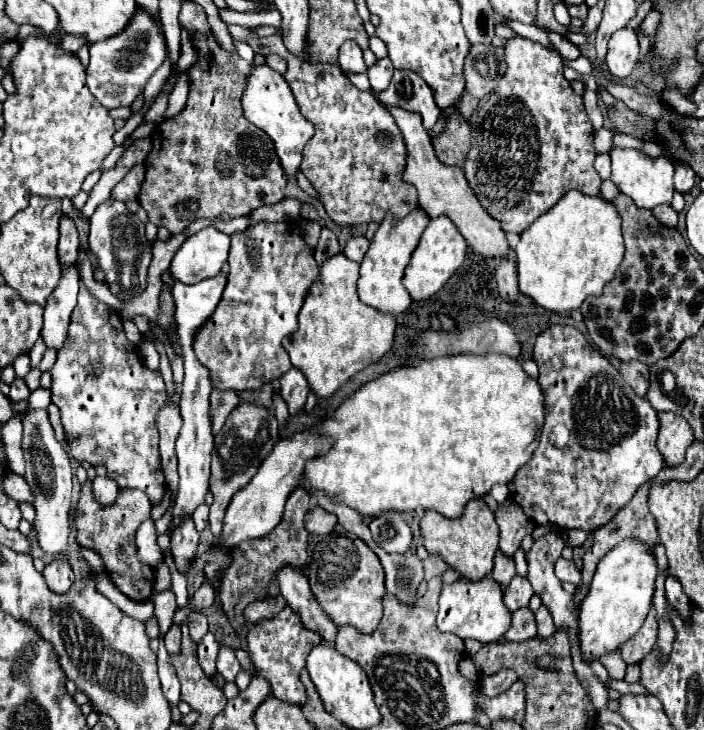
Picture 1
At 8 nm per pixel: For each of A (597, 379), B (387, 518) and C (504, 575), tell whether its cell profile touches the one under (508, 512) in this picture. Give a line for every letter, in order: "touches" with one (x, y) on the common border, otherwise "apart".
A: touches (523, 511)
B: apart
C: touches (504, 552)

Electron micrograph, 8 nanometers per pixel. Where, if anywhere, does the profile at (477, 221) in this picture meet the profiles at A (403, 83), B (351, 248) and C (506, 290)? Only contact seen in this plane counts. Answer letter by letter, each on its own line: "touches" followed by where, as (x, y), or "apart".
A: touches (410, 110)
B: apart
C: touches (504, 256)

